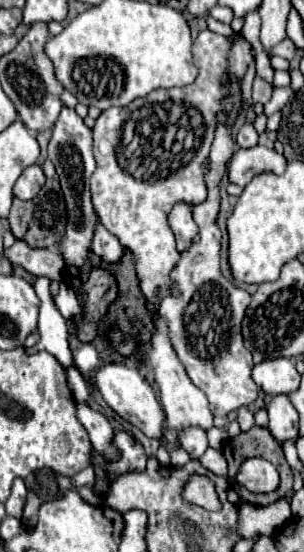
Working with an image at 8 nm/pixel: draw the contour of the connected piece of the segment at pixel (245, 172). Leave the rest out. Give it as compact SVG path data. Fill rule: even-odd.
M253 146L253 148L239 148L231 162L229 162L229 182L237 186L249 184L249 180L259 172L275 172L283 174L287 166L287 160L283 154L265 148L265 146Z

